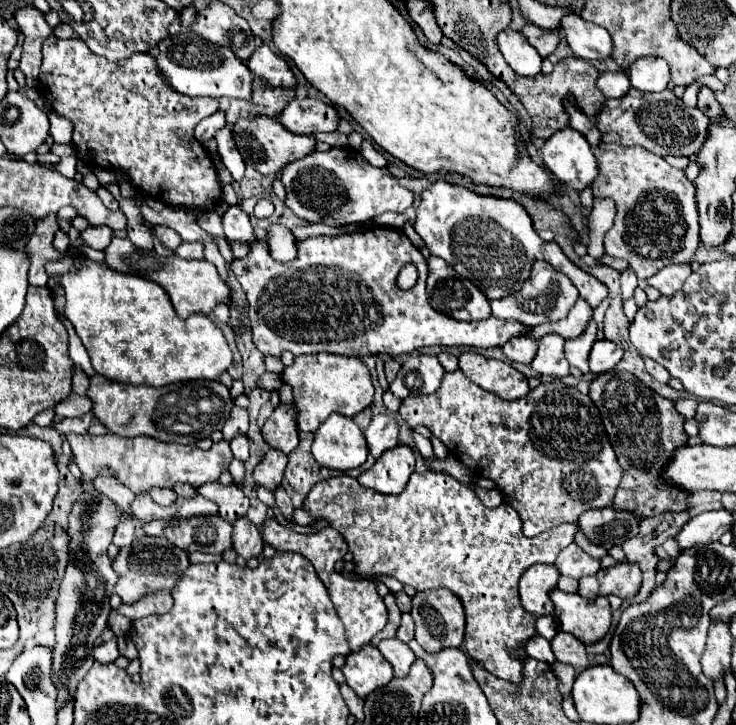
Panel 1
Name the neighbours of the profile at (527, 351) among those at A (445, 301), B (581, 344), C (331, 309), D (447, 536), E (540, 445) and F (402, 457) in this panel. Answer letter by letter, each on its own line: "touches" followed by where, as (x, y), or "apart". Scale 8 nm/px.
A: apart
B: apart
C: touches (513, 337)
D: apart
E: apart
F: apart

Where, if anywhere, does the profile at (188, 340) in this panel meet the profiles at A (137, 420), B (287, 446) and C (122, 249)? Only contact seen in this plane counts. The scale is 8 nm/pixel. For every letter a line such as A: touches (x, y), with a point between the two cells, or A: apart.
A: touches (124, 381)
B: apart
C: touches (159, 285)

